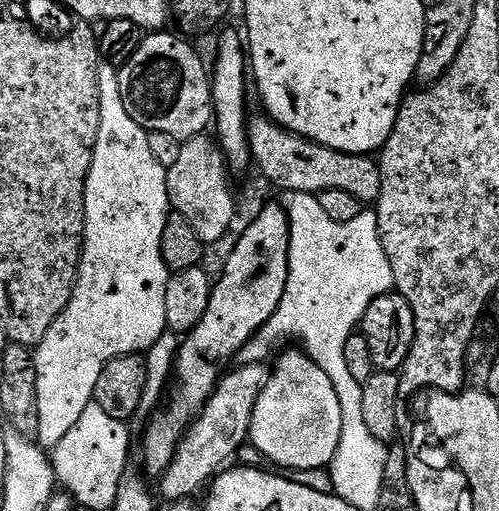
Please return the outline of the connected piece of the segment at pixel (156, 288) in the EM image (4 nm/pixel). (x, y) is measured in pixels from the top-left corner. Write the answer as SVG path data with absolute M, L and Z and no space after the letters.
M101 61L96 67L98 76L98 92L100 93L100 123L98 124L98 140L94 148L94 160L90 164L90 172L86 180L86 216L84 217L84 251L80 254L80 268L76 271L76 286L72 289L72 298L68 302L68 307L63 314L50 324L50 332L42 336L40 343L34 348L36 359L36 375L38 376L38 432L34 438L41 447L51 448L58 444L58 440L66 437L66 432L78 424L78 416L86 412L86 408L94 400L94 388L98 384L98 376L102 376L102 368L110 360L114 360L123 354L144 354L167 330L166 324L166 288L170 271L168 265L162 260L162 232L166 228L166 220L170 213L170 203L168 201L168 172L165 166L158 164L150 152L149 131L144 130L126 112L126 104L122 104L122 92L120 91L120 71L110 63Z

